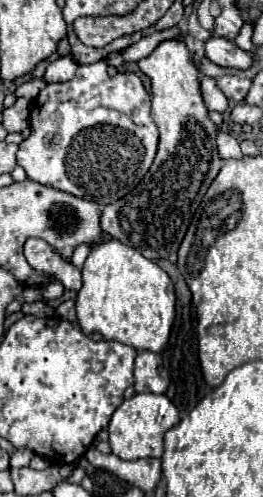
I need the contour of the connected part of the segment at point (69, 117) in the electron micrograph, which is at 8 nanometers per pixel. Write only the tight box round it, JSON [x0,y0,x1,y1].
[16,62,158,206]

